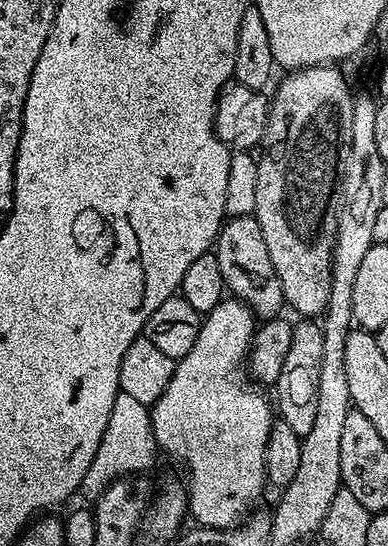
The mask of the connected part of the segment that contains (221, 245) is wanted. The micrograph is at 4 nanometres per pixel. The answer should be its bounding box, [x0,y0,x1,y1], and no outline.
[213,216,284,320]

